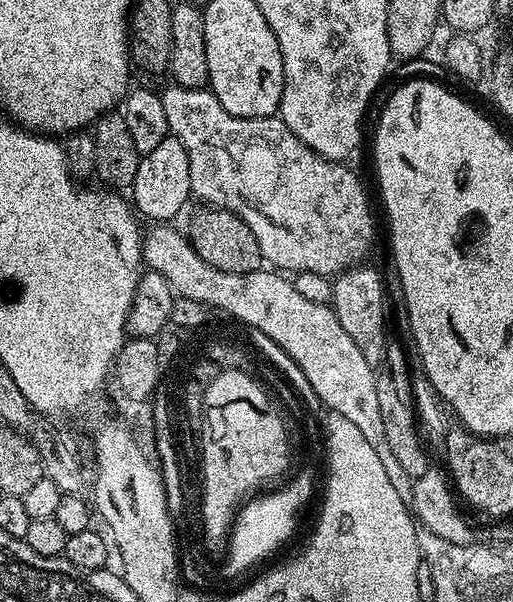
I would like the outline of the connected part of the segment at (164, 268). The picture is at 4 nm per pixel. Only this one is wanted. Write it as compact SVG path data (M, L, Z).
M162 222L157 226L150 226L150 229L148 227L145 229L142 237L143 265L149 271L161 274L174 289L175 297L192 299L193 302L202 303L207 307L221 306L226 311L227 317L233 318L237 323L258 327L260 331L272 338L276 345L280 346L280 349L284 350L304 372L304 377L308 378L312 390L317 394L321 403L329 411L335 412L337 416L348 418L348 422L354 423L360 429L360 434L364 434L365 440L376 450L380 463L384 465L384 474L388 474L392 487L396 489L396 494L400 494L402 500L410 502L413 498L414 480L404 470L404 466L396 462L396 454L392 454L392 449L388 446L388 438L384 434L384 417L380 415L380 398L376 398L375 365L368 363L364 354L360 354L360 346L356 346L356 342L348 338L344 326L340 326L340 322L334 316L333 307L304 298L289 279L285 280L287 278L285 275L274 270L256 272L216 270L216 266L208 266L208 262L204 262L200 254L196 254L196 250L183 233L181 236L176 229L170 227L174 226Z

